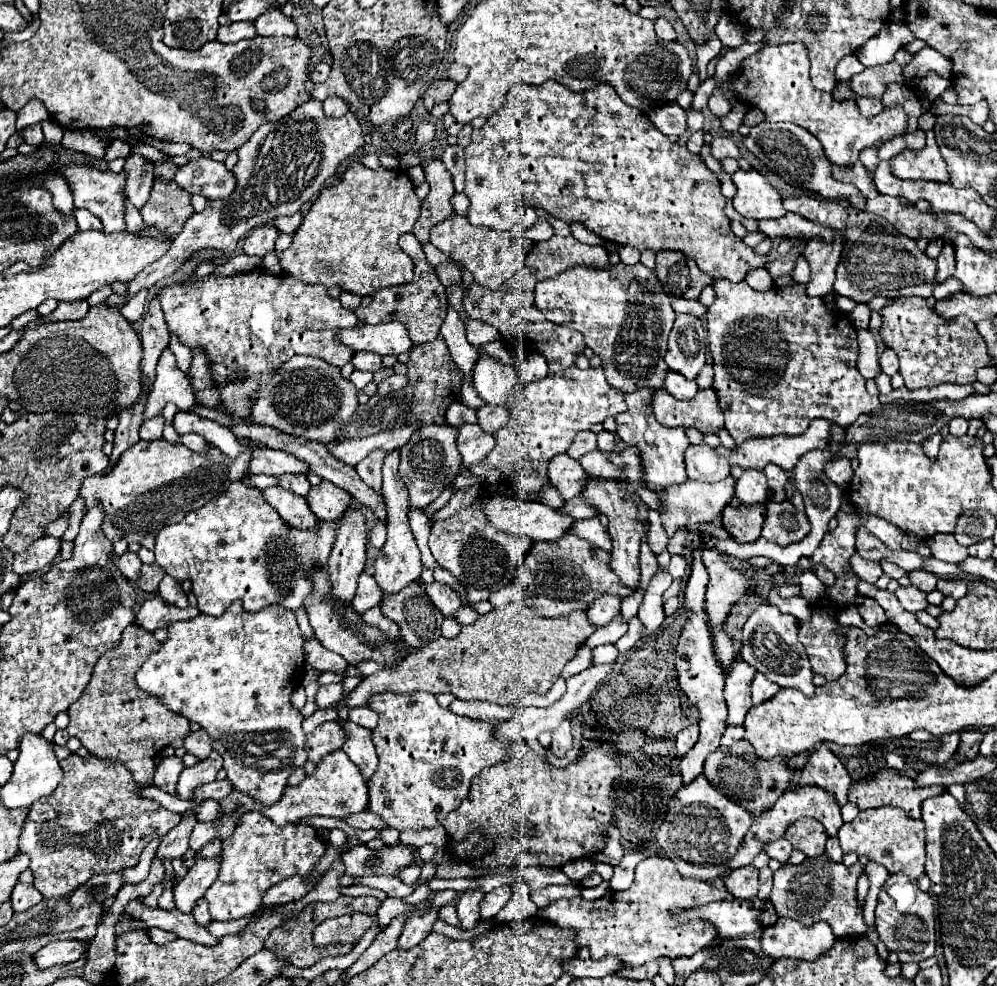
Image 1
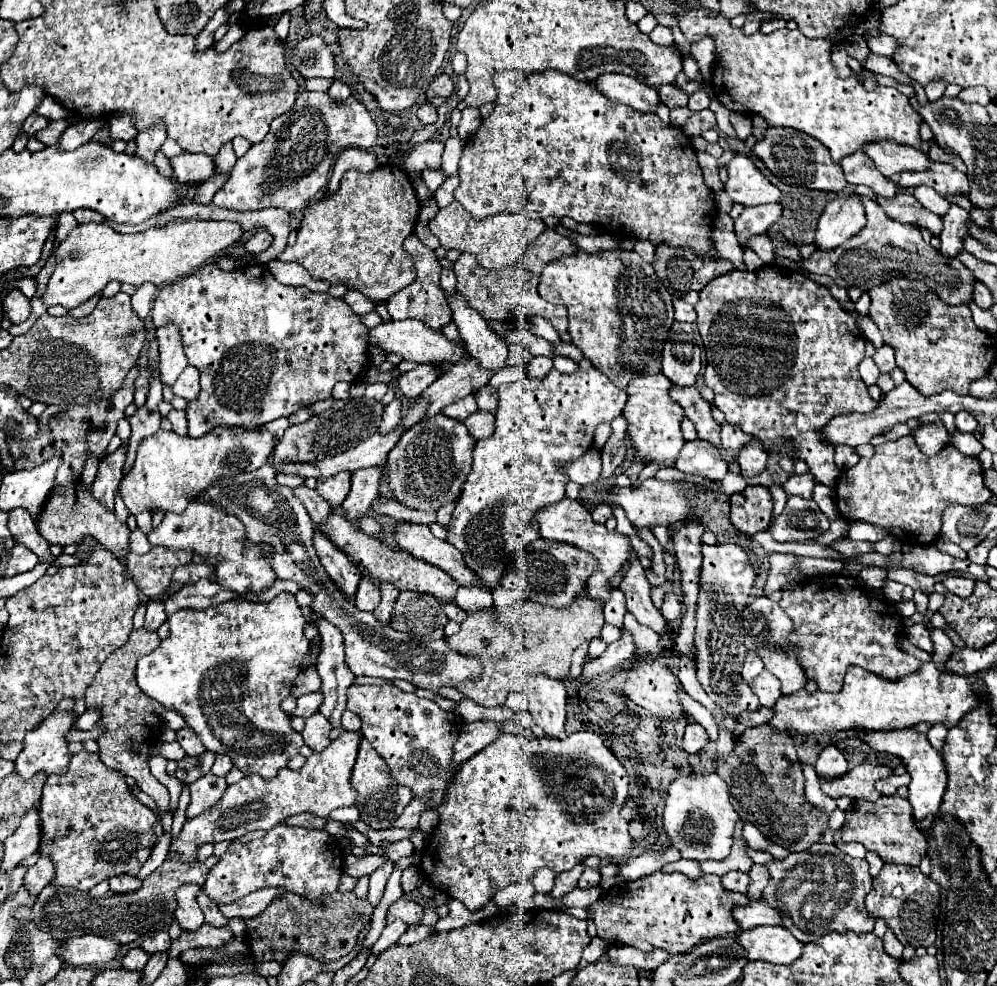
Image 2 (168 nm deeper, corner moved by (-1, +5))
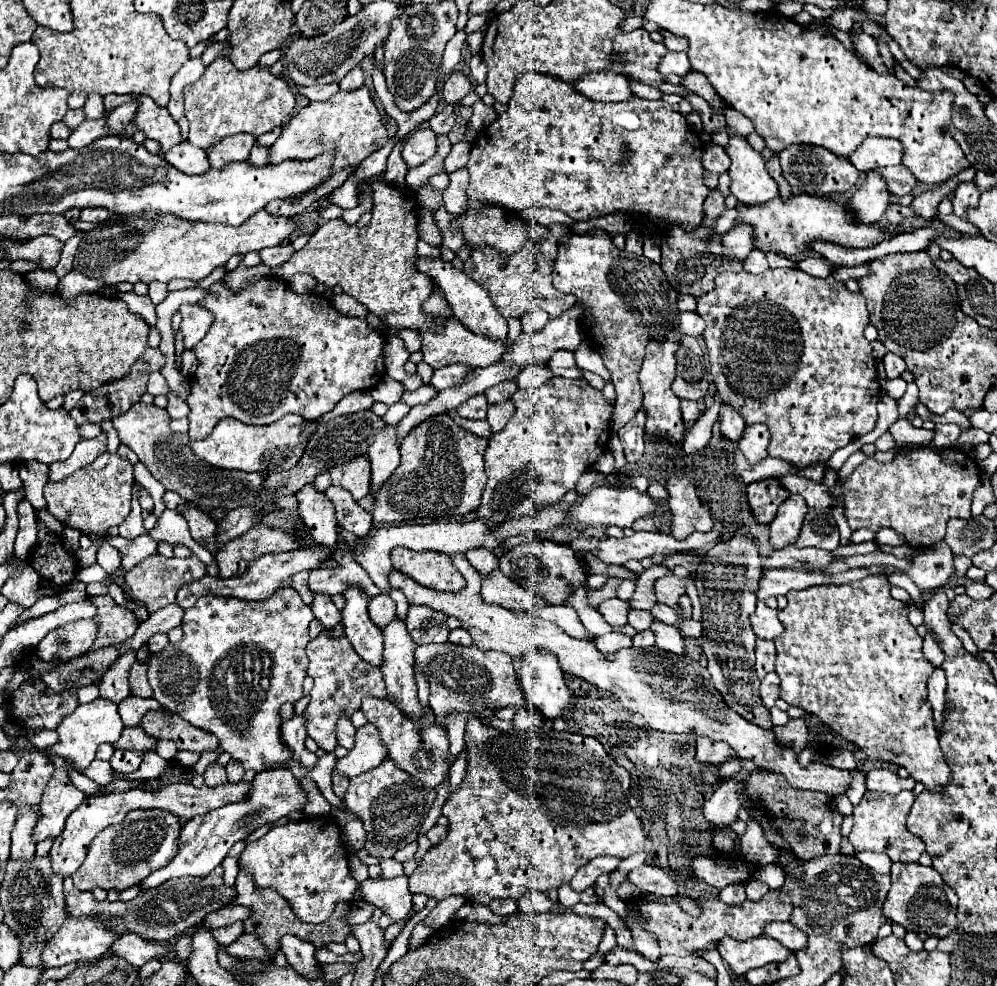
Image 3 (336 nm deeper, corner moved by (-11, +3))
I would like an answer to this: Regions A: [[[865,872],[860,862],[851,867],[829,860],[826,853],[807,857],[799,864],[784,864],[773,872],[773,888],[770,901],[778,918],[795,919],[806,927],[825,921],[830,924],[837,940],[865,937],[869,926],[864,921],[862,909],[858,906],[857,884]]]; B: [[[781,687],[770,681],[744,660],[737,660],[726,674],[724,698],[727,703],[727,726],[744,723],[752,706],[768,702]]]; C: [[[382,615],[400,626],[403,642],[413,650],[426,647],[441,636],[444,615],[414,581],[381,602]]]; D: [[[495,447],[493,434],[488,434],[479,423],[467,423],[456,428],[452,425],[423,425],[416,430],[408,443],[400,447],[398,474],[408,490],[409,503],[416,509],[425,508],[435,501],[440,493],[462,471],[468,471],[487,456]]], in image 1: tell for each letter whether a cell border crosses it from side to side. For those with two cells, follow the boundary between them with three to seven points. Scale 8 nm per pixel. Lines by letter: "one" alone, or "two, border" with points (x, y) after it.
A: one
B: two, border (759, 672), (753, 677), (750, 684), (750, 699), (753, 705)
C: one
D: two, border (459, 428), (456, 448), (462, 460), (461, 466), (463, 470)

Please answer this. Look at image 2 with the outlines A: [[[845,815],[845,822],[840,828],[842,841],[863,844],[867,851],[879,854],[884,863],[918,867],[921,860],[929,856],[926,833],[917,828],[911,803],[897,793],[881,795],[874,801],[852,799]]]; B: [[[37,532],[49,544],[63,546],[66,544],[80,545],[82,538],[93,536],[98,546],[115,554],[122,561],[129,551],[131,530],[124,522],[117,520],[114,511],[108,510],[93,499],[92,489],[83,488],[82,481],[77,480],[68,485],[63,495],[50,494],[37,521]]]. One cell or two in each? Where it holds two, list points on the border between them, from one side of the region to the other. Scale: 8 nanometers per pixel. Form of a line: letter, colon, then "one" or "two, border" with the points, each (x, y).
A: one
B: one

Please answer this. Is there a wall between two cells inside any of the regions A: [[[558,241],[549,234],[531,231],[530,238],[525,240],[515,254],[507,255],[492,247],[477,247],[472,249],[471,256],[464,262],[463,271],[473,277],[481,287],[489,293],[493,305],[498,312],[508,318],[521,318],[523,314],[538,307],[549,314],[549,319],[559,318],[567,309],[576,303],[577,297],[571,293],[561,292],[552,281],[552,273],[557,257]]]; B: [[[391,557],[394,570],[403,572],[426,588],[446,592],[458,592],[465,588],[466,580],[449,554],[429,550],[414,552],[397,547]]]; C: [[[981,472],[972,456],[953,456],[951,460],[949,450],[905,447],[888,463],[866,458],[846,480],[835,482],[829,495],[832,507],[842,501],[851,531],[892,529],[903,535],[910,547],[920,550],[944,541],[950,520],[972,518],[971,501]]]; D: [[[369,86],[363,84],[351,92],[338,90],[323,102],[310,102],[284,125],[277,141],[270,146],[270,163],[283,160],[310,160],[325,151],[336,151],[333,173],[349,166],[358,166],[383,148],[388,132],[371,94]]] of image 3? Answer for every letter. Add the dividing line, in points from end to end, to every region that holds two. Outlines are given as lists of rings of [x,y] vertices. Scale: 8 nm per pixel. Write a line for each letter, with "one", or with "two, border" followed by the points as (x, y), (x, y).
A: one
B: one
C: one
D: one

